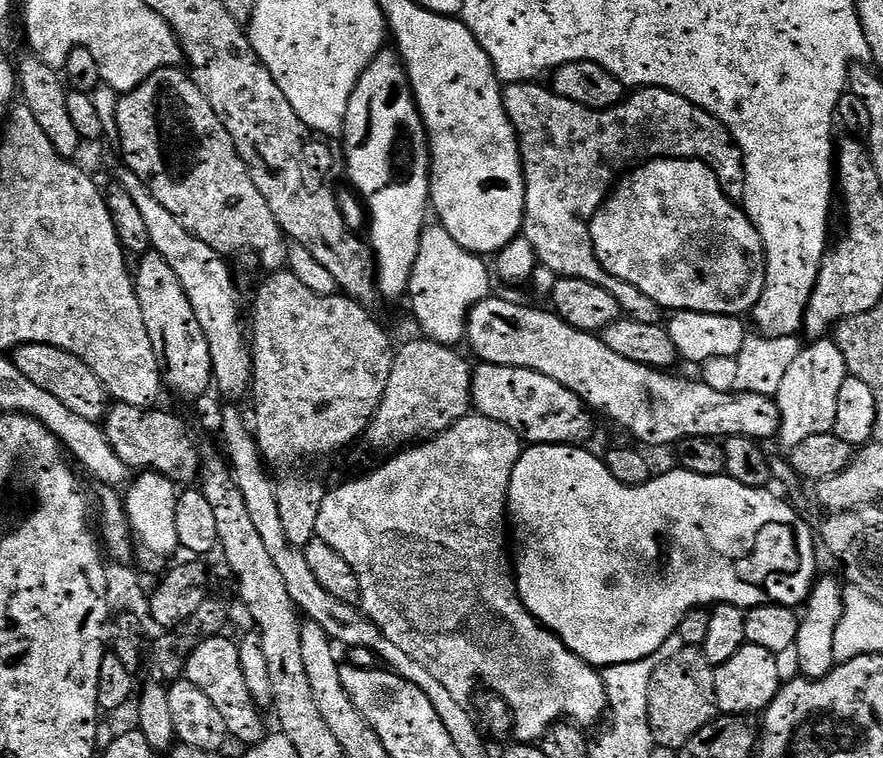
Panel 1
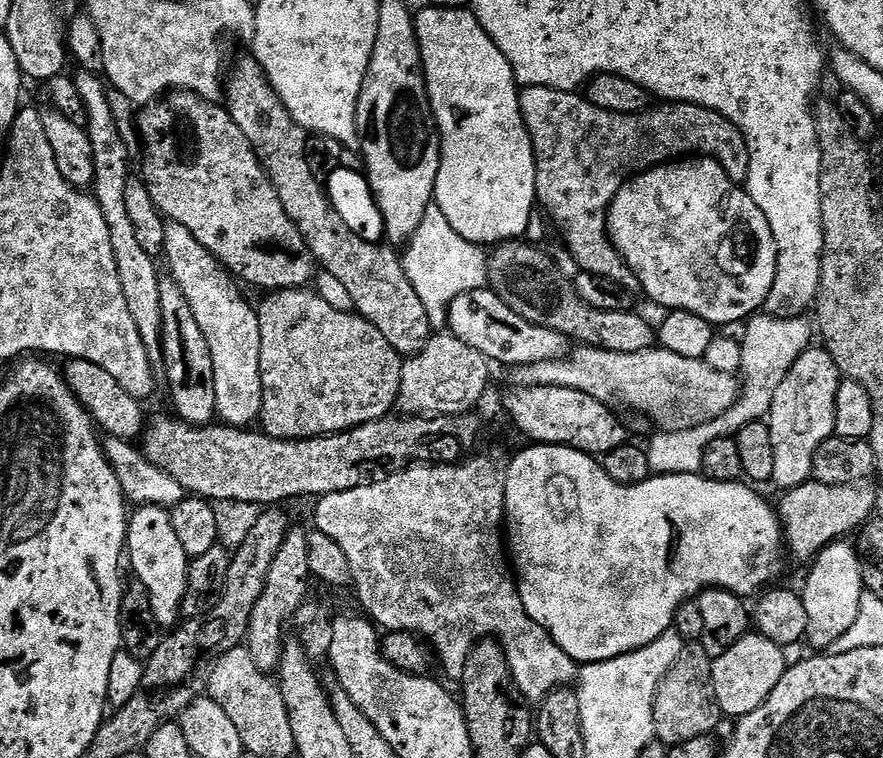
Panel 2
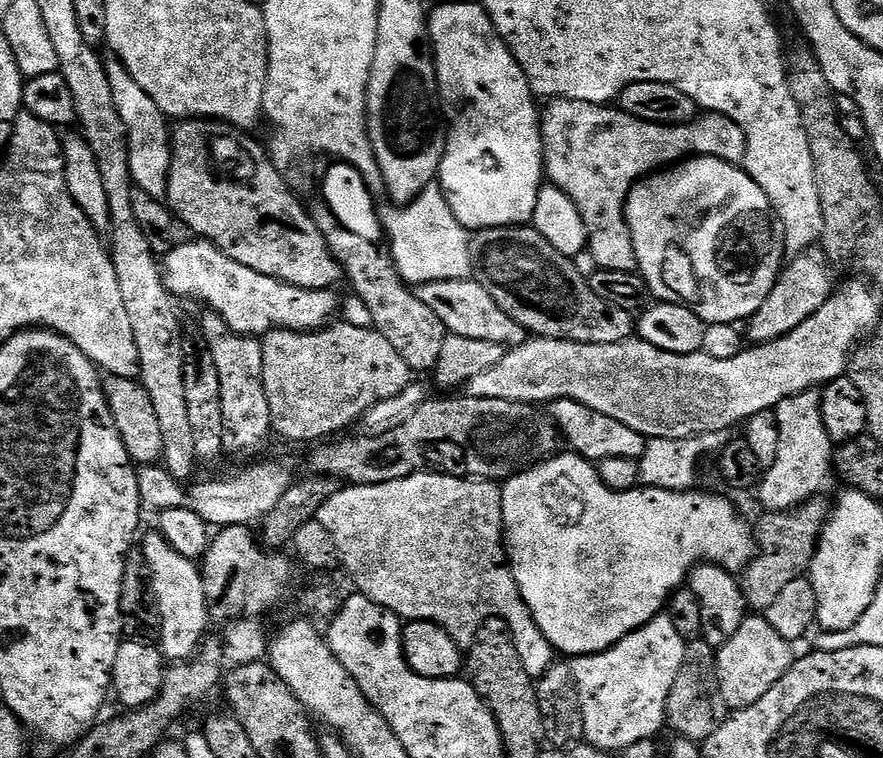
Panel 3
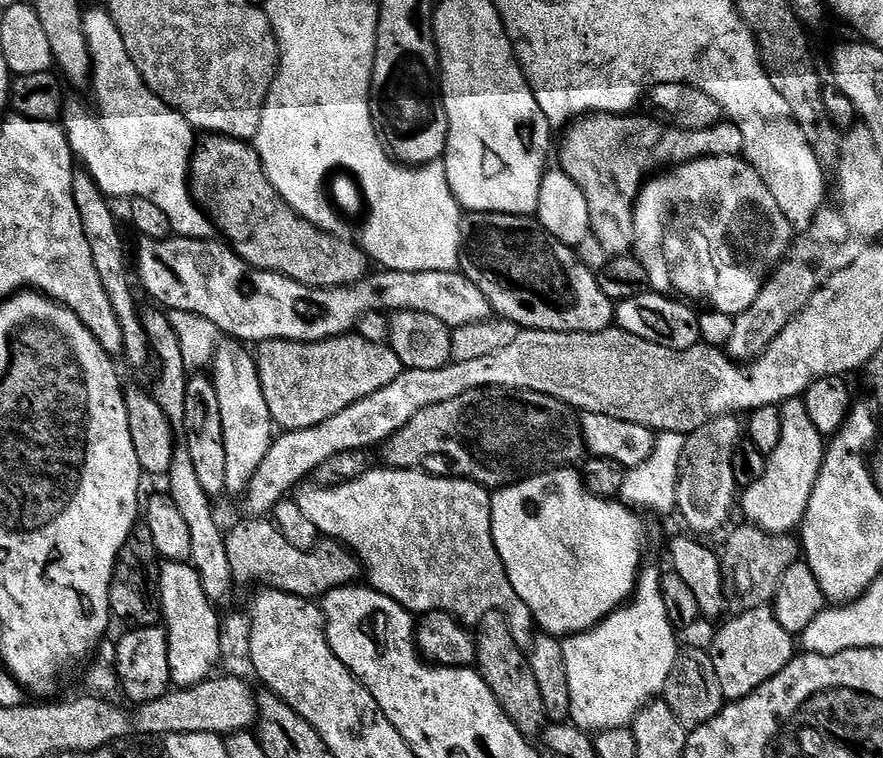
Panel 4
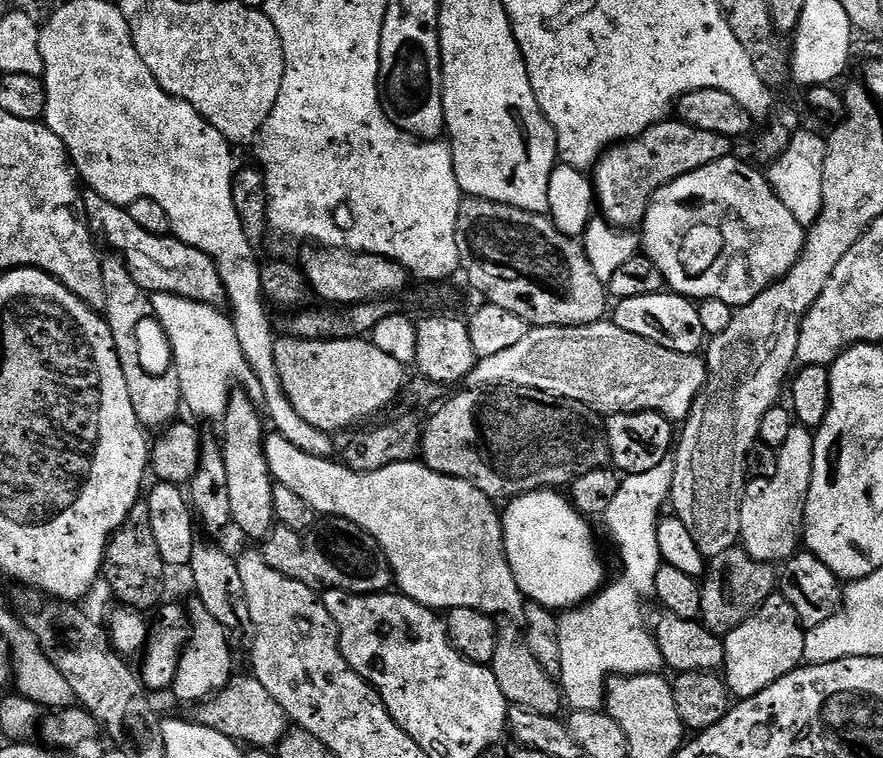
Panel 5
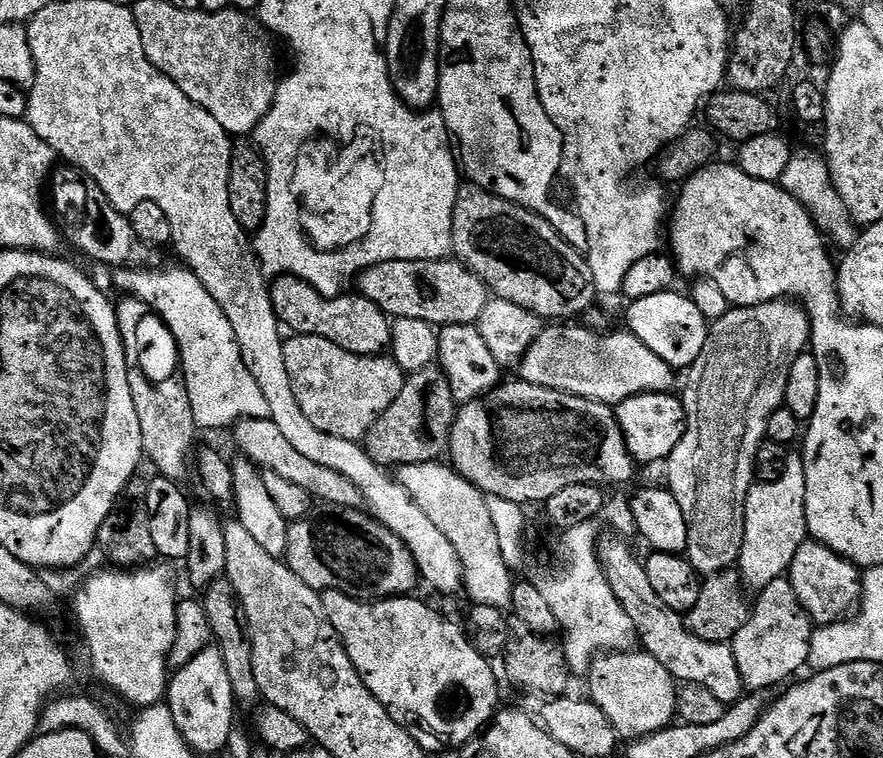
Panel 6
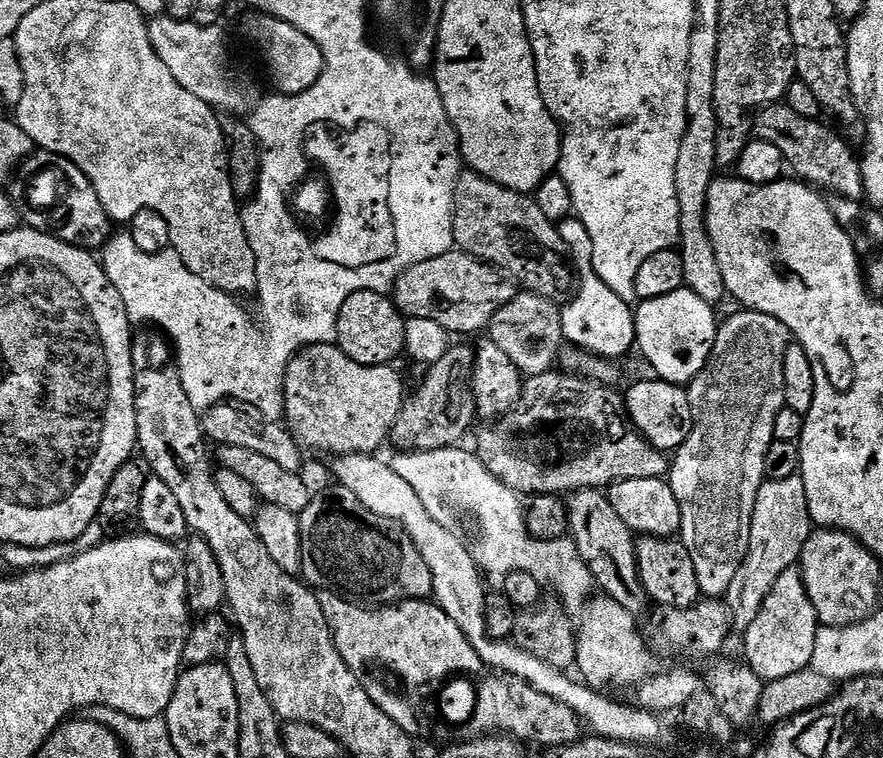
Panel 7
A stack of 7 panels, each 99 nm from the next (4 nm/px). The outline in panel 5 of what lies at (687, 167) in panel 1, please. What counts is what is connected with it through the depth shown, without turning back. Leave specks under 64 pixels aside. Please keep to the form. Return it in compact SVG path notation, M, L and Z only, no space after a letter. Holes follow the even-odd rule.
M730 155L718 162L710 162L710 166L702 166L690 174L682 174L682 178L674 178L674 182L662 186L656 191L652 201L648 203L648 212L644 216L642 225L642 231L644 231L644 236L642 232L643 255L649 256L654 262L654 266L658 266L658 270L662 270L662 278L665 285L675 295L686 296L693 302L721 300L730 305L734 310L743 308L745 304L754 302L754 298L758 298L758 294L762 294L771 284L775 284L777 280L781 280L791 270L794 262L798 262L798 258L802 254L806 235L805 225L800 224L798 218L794 218L794 214L790 214L790 210L786 210L782 198L778 198L778 194L773 190L771 184L769 184L767 175L761 169L759 172L758 169L751 168L746 161L736 159L735 155Z

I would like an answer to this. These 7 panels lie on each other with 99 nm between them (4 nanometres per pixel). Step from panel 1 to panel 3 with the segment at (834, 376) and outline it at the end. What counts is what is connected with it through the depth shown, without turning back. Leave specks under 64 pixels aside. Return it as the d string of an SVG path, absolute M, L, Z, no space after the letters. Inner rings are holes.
M809 390L799 392L774 409L778 422L778 458L763 473L758 484L758 493L763 506L770 512L788 512L811 500L828 480L828 472L833 471L834 445L822 426L820 392Z

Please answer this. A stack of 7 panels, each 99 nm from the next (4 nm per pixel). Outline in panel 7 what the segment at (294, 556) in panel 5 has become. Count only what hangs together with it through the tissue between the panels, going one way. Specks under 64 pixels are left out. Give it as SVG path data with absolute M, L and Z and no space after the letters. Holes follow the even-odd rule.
M331 486L324 493L317 495L310 502L310 506L306 506L306 510L300 513L300 536L302 537L302 564L304 570L303 579L307 581L313 589L316 590L335 590L345 598L351 598L353 601L359 602L364 606L395 606L401 604L403 600L428 600L433 595L434 578L430 572L430 566L426 564L426 558L422 558L422 554L418 552L418 546L414 546L414 542L410 538L410 534L406 534L406 530L398 522L394 522L390 518L382 518L382 514L374 514L374 510L366 510L366 506L362 506L362 502L358 502L355 494L350 494L350 490L339 486Z

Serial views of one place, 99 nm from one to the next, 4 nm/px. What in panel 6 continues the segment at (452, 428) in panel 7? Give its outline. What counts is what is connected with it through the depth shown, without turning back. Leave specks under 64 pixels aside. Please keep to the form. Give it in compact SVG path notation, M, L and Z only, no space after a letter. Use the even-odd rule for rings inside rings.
M433 366L413 372L405 379L402 394L394 398L390 410L386 410L386 414L382 414L382 418L378 418L374 426L370 426L367 436L362 441L364 449L368 451L370 458L374 458L374 462L389 470L405 464L431 464L439 461L447 453L448 439L456 421L457 411L458 405L452 387L440 367Z

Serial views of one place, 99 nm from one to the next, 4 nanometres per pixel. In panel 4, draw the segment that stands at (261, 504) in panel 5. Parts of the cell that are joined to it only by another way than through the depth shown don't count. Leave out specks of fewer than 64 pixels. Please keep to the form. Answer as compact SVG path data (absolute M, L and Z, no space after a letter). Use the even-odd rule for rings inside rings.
M221 343L216 349L215 368L218 407L222 410L222 434L226 442L226 486L229 493L244 494L272 449L274 425L270 406L266 406L266 394L262 394L256 357L243 343Z

